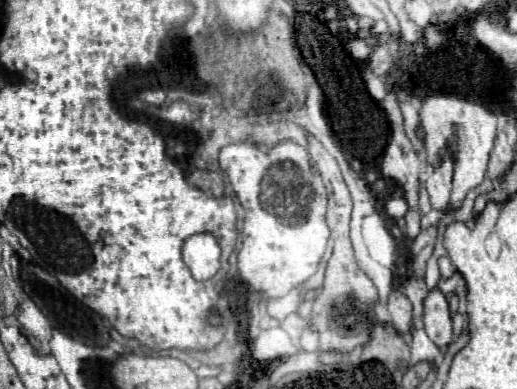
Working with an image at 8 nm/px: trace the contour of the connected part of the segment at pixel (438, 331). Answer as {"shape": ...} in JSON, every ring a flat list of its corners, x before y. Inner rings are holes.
{"shape":[[432,290,424,302,424,328,440,350,446,350,446,346,454,340,448,302,440,290]]}

